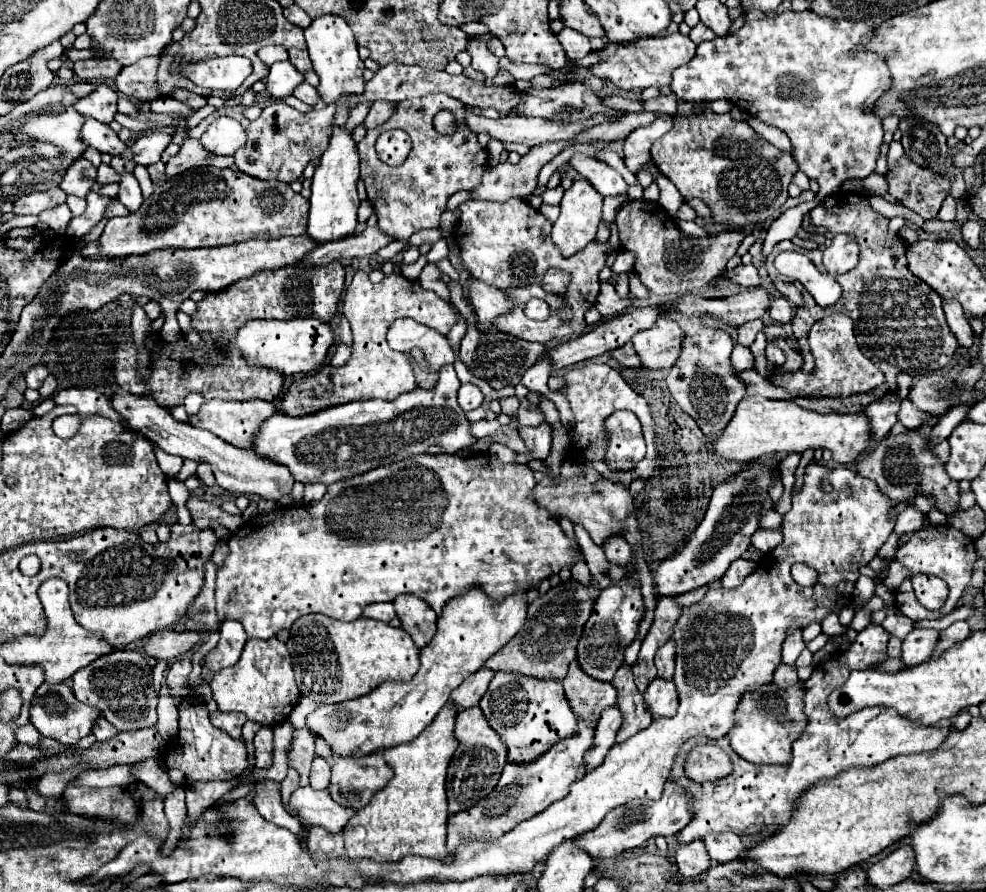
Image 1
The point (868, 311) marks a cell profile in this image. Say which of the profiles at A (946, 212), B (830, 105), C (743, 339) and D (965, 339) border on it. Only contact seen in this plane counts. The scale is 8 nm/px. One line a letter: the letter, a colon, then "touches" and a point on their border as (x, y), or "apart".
A: apart
B: touches (820, 203)
C: apart
D: touches (948, 325)

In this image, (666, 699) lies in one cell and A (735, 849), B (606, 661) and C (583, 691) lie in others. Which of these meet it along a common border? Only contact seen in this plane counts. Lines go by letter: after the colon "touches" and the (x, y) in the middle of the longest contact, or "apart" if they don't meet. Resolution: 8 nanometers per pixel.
A: apart
B: apart
C: apart

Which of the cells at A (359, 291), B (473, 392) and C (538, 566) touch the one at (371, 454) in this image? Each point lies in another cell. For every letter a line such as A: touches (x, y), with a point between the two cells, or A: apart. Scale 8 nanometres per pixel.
A: touches (344, 403)
B: touches (458, 401)
C: touches (376, 466)

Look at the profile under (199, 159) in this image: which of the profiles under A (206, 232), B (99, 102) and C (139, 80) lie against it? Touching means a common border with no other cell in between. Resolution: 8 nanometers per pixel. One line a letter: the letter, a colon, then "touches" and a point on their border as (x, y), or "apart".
A: touches (200, 166)
B: apart
C: apart

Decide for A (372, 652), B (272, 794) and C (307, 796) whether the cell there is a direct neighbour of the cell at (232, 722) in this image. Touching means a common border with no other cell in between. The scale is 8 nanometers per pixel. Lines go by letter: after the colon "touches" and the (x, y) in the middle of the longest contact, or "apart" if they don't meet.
A: apart
B: apart
C: apart

